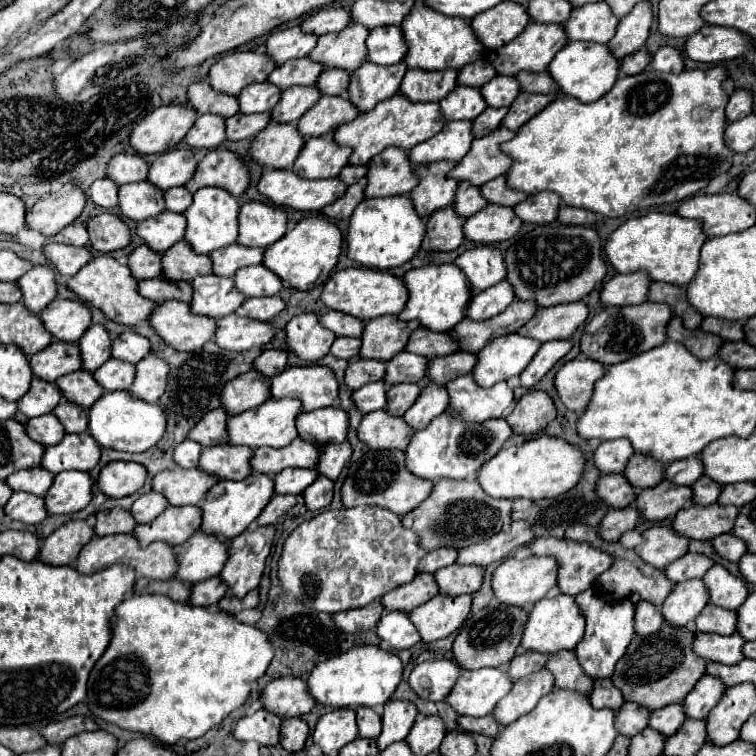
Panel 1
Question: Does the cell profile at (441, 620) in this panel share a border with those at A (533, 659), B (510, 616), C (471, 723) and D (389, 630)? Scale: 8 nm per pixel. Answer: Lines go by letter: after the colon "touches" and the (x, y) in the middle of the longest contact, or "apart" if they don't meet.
A: apart
B: touches (463, 622)
C: apart
D: touches (415, 626)

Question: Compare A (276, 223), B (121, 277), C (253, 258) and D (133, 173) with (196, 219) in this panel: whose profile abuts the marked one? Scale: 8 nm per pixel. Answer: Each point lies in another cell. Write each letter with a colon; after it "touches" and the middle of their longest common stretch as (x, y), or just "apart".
A: touches (238, 222)
B: apart
C: touches (221, 247)
D: apart

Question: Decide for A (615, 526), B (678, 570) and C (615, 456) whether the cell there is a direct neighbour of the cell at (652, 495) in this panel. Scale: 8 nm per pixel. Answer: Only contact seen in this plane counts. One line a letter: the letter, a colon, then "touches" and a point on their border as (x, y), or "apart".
A: touches (639, 511)
B: apart
C: apart

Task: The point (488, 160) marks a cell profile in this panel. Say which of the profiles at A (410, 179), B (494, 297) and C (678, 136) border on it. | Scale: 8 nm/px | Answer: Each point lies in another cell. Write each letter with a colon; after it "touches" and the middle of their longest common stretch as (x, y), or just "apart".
A: apart
B: apart
C: touches (507, 154)

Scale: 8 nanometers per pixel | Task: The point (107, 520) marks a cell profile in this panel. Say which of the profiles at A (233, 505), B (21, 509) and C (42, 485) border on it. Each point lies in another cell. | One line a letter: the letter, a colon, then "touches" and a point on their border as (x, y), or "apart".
A: apart
B: apart
C: apart

